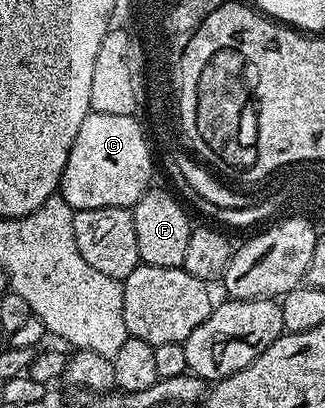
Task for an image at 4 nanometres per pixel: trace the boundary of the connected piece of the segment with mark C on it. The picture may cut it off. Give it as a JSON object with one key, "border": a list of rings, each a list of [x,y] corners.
{"border":[[[91,112],[76,131],[76,143],[68,151],[60,196],[74,210],[96,207],[130,209],[151,188],[150,176],[154,173],[152,145],[147,130],[137,116],[104,115]]]}

